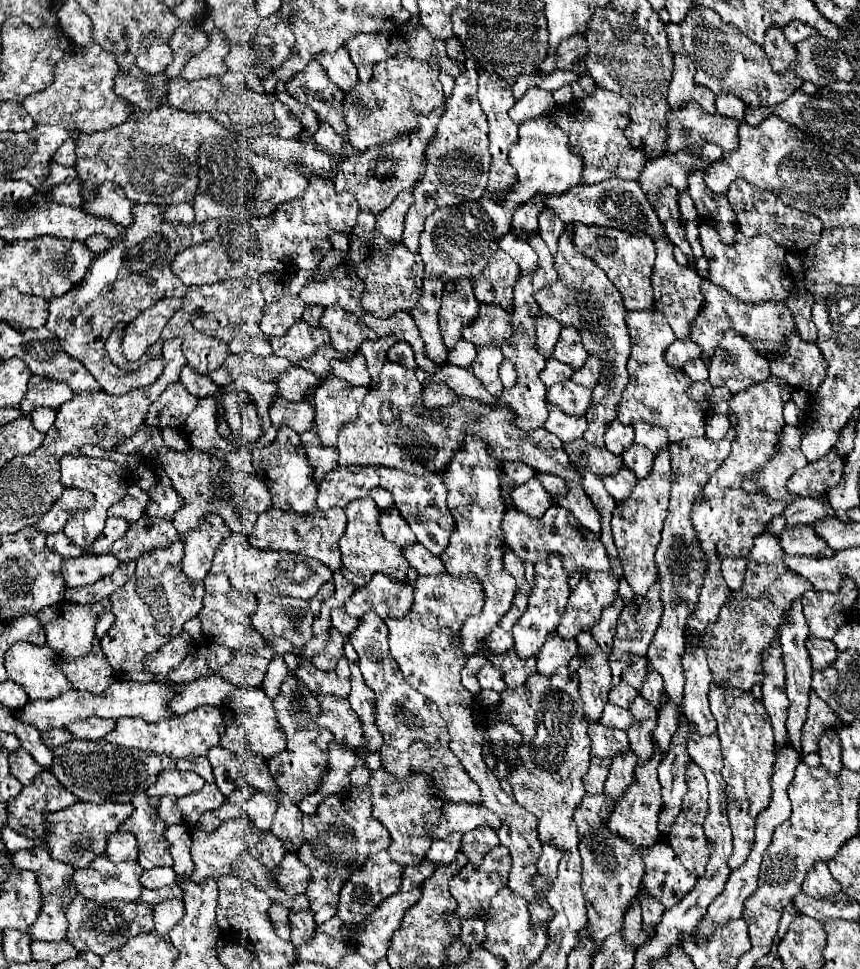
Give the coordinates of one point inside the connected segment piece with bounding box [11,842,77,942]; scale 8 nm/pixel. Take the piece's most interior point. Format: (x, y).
(54, 878)

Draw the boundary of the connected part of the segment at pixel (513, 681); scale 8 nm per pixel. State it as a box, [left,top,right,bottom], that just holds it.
[491,654,535,688]

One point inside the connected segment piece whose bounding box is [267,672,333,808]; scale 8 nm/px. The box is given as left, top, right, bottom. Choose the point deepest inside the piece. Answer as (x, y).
(298, 769)

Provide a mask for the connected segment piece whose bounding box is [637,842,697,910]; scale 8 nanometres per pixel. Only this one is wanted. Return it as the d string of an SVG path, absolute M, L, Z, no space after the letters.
M657 842L643 854L645 874L637 898L653 896L663 904L665 910L673 908L683 898L683 894L693 890L697 876L685 870L667 842Z

